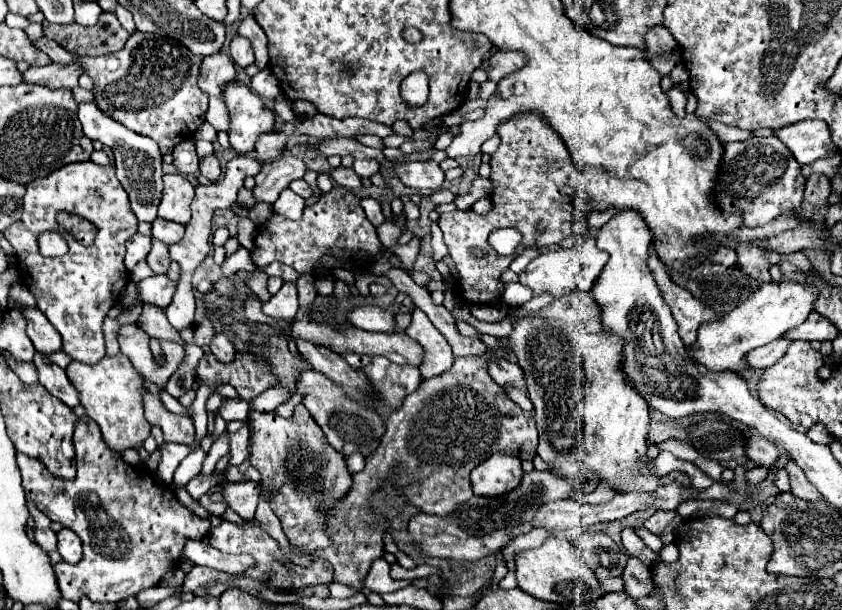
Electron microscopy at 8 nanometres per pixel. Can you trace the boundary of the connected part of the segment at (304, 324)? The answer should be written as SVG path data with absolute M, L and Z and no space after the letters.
M300 275L296 282L299 296L299 309L296 313L296 319L294 319L294 325L290 327L290 335L292 335L294 339L304 339L304 341L316 343L316 345L320 345L320 347L328 347L330 351L334 351L334 353L338 353L338 355L344 355L344 353L384 355L384 357L388 357L392 363L398 363L398 365L416 365L416 367L422 365L424 349L422 349L422 345L420 345L418 341L410 339L408 335L400 335L400 333L370 333L370 331L364 331L364 329L358 329L358 327L334 329L334 327L328 325L328 323L316 323L316 321L312 321L306 312L312 306L317 296L317 291L314 286L315 278L308 275L310 279L303 279L303 276L304 275Z

